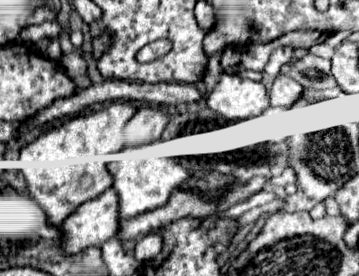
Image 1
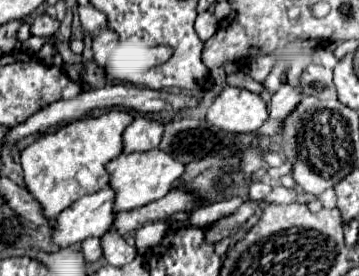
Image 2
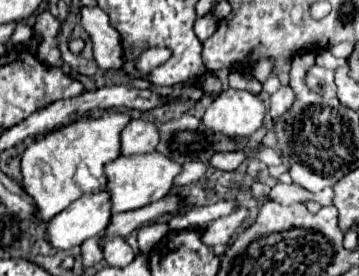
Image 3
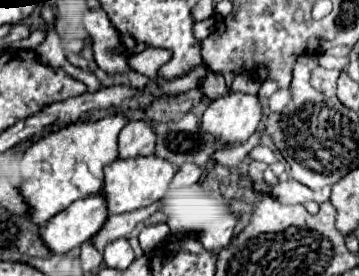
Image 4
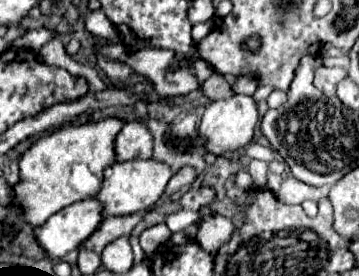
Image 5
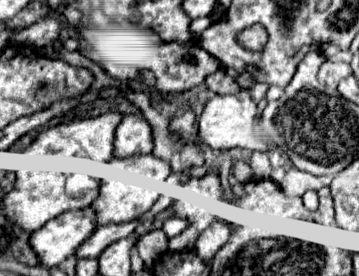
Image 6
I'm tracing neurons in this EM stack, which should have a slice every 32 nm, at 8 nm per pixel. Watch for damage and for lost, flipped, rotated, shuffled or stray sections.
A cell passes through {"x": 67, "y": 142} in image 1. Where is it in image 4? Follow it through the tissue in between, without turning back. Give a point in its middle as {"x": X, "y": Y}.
{"x": 68, "y": 165}

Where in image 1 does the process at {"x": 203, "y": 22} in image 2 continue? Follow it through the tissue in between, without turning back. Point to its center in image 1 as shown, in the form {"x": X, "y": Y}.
{"x": 206, "y": 16}

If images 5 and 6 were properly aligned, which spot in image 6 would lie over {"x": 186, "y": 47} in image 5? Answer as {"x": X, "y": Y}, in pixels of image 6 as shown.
{"x": 187, "y": 41}

